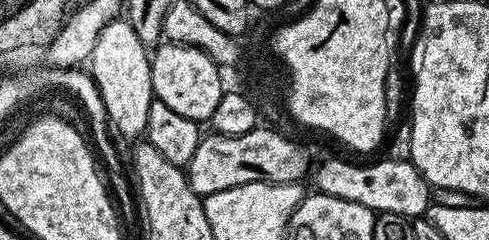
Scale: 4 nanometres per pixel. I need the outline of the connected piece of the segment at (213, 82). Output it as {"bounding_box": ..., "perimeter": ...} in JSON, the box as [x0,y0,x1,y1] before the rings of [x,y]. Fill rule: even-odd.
{"bounding_box":[149,43,223,123],"perimeter":[[[161,43],[152,50],[149,66],[156,100],[167,103],[167,107],[171,107],[171,111],[179,111],[179,115],[187,115],[187,119],[198,123],[208,122],[223,92],[222,70],[202,49],[190,45]]]}

